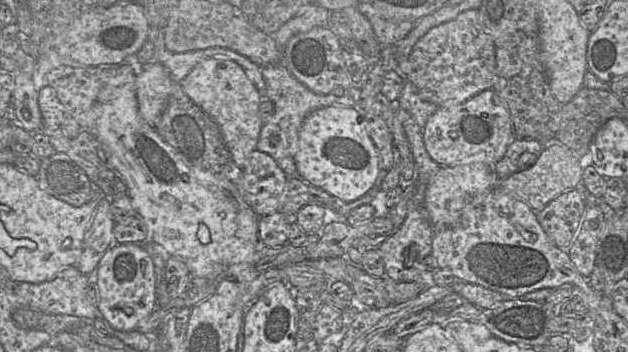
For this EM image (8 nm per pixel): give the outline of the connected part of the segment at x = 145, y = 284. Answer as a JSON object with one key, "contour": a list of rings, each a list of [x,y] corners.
{"contour":[[[121,243],[109,248],[98,264],[98,309],[101,318],[118,331],[137,330],[139,324],[156,308],[155,269],[153,261],[142,244]]]}

